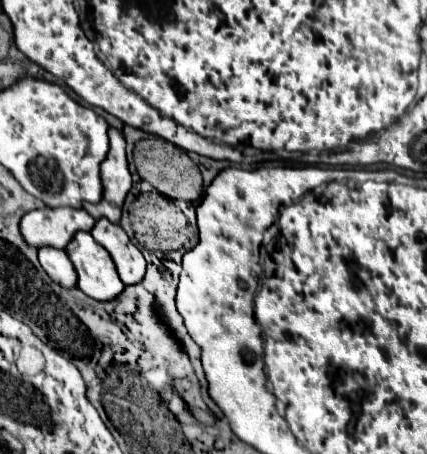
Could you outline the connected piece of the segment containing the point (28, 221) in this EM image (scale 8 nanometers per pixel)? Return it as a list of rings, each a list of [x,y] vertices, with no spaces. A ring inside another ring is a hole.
[[[41,208],[21,218],[23,240],[33,248],[65,248],[73,234],[90,232],[95,220],[83,208]]]

